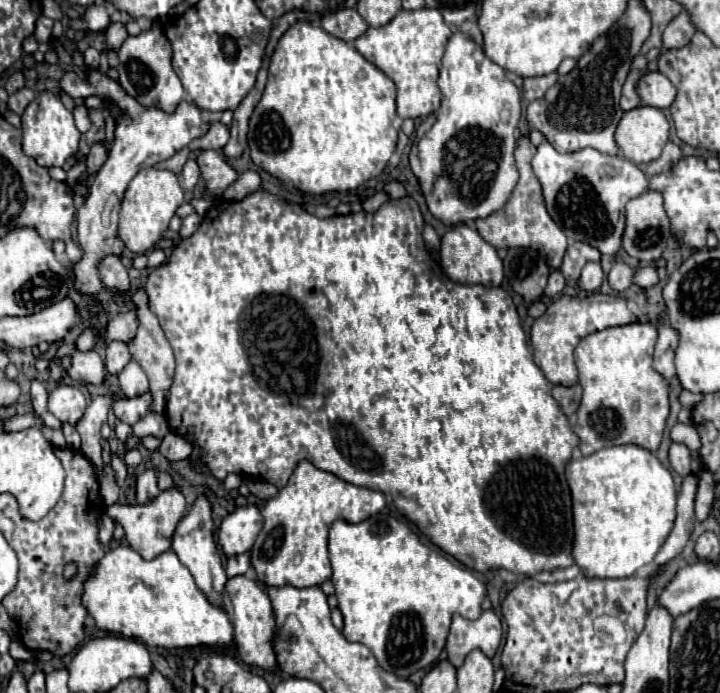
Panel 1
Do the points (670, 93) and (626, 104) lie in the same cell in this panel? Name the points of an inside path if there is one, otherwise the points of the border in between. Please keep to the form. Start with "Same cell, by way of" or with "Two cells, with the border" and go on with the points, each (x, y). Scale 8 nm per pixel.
Two cells, with the border (641, 105), (640, 96), (638, 96), (638, 91), (636, 90), (636, 84), (638, 84), (638, 80), (644, 74), (647, 74), (650, 71), (650, 69)

